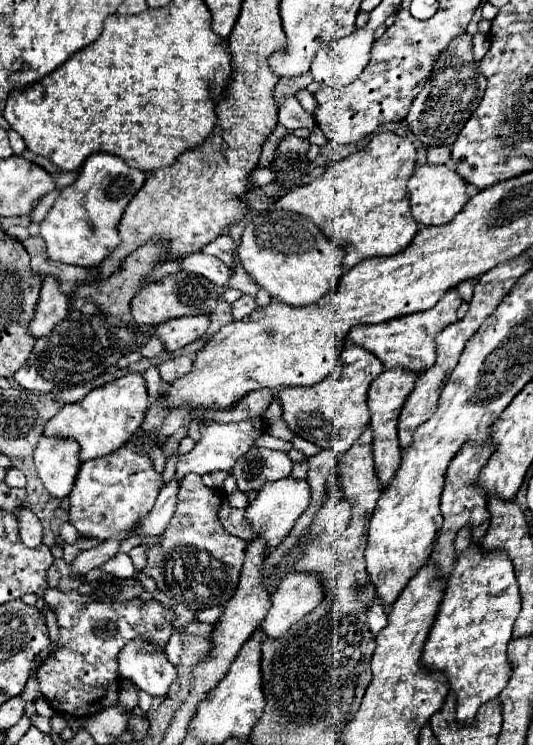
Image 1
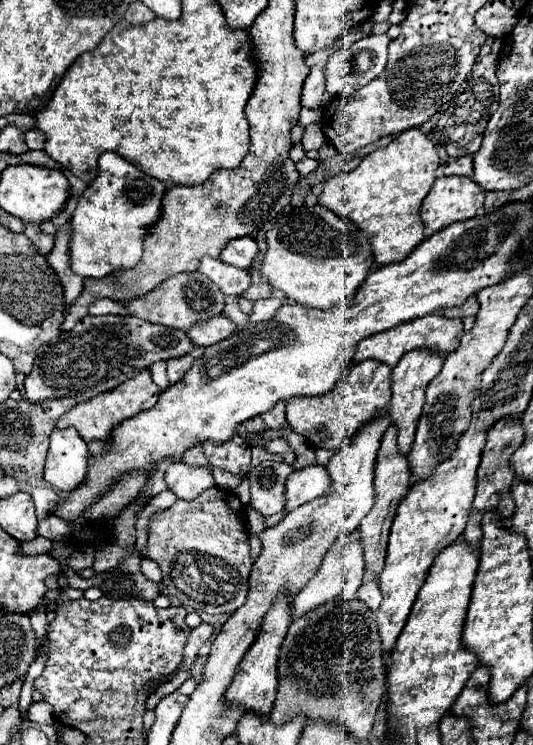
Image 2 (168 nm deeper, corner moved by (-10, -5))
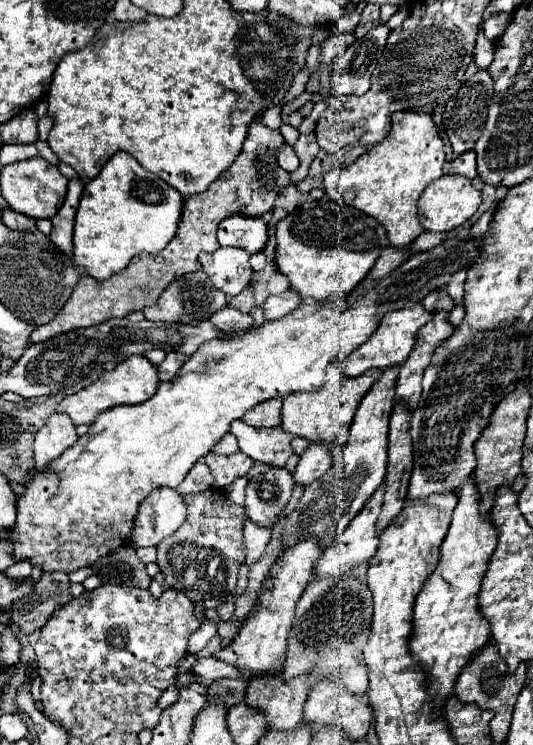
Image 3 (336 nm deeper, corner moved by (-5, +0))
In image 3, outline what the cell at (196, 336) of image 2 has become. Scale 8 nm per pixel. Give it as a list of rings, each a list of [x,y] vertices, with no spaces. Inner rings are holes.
[[[226,306],[226,308],[218,310],[218,314],[214,314],[214,316],[210,318],[210,322],[212,322],[218,330],[228,332],[228,334],[244,332],[244,330],[252,328],[252,324],[254,324],[254,320],[252,320],[250,314],[240,312],[240,310],[236,310],[236,308],[232,308],[232,306]]]

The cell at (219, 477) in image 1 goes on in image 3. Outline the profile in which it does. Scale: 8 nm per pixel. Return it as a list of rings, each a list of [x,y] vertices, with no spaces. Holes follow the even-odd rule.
[[[228,432],[214,448],[212,448],[214,452],[218,452],[218,454],[232,454],[234,450],[238,450],[238,446],[236,446],[236,438]]]

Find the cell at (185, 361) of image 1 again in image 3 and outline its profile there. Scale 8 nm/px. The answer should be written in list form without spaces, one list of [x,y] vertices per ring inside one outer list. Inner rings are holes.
[[[170,352],[166,356],[166,360],[158,366],[158,376],[160,380],[172,380],[172,376],[180,370],[180,366],[186,362],[186,356],[182,356],[180,352]]]

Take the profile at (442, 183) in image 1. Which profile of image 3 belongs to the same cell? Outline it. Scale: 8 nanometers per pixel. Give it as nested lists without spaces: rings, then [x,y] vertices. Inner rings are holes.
[[[442,176],[438,180],[434,180],[432,184],[428,184],[428,188],[422,192],[418,208],[420,208],[420,222],[424,226],[424,230],[430,232],[450,232],[458,226],[462,226],[466,220],[470,220],[474,216],[474,212],[478,210],[482,198],[480,192],[472,186],[470,180],[462,178],[462,176]]]

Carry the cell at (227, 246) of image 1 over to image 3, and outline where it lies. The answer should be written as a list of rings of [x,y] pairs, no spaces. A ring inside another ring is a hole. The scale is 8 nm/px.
[[[232,214],[226,220],[222,220],[218,228],[218,242],[220,246],[236,246],[244,248],[250,254],[260,252],[266,246],[268,232],[266,232],[266,220],[262,216],[240,216]]]

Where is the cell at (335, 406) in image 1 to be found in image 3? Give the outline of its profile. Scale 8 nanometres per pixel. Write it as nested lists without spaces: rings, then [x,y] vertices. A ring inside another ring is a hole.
[[[336,362],[328,366],[326,382],[316,392],[294,392],[284,398],[282,406],[282,428],[294,436],[306,438],[308,442],[332,442],[336,446],[346,444],[350,424],[354,420],[354,414],[366,396],[366,392],[372,388],[376,380],[380,380],[382,370],[372,368],[364,372],[358,378],[346,378],[344,372]]]

